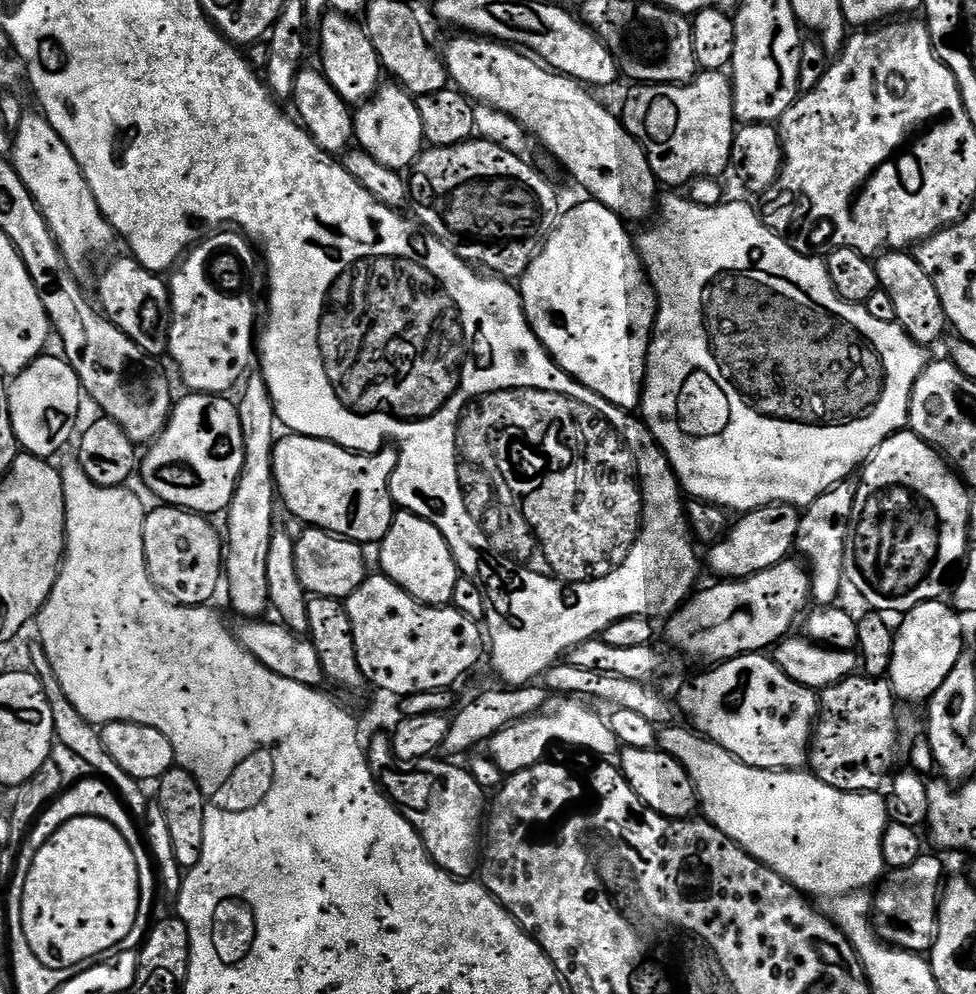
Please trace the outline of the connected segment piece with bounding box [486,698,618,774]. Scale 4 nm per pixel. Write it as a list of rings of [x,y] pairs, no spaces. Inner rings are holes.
[[[580,698],[549,699],[543,710],[498,730],[498,734],[494,734],[491,740],[487,741],[487,755],[505,774],[521,772],[541,763],[545,759],[544,751],[551,744],[573,744],[576,748],[597,752],[600,755],[597,757],[600,758],[615,757],[618,752],[618,741],[607,719],[603,715],[600,717],[594,709],[587,708],[584,704],[587,703]]]

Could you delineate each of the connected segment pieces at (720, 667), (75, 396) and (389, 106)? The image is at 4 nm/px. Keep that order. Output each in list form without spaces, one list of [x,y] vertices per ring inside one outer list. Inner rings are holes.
[[[751,652],[733,660],[717,663],[709,672],[693,678],[689,684],[680,688],[678,708],[689,720],[687,723],[699,735],[713,740],[722,750],[738,758],[746,766],[762,770],[800,770],[809,763],[812,733],[817,716],[820,714],[820,702],[813,689],[794,682],[778,667],[771,655]]]
[[[42,354],[37,360],[32,360],[19,374],[11,377],[10,383],[8,384],[8,409],[10,410],[10,422],[14,426],[14,434],[16,435],[16,443],[21,449],[35,456],[43,456],[45,458],[55,457],[55,452],[60,452],[68,444],[68,439],[73,436],[77,431],[76,419],[80,416],[80,396],[82,400],[82,389],[80,387],[80,379],[78,374],[74,374],[74,370],[68,365],[68,361],[64,359],[63,355],[56,354],[56,356],[48,356],[49,354]]]
[[[395,82],[381,83],[354,112],[354,140],[372,158],[387,168],[411,169],[426,147],[422,117],[418,114],[417,97]]]

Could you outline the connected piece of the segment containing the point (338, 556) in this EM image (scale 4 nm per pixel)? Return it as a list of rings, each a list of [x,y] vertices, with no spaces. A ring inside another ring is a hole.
[[[308,526],[301,536],[295,537],[295,542],[294,566],[298,566],[298,582],[302,582],[304,591],[311,595],[347,601],[348,596],[354,594],[354,590],[358,590],[370,575],[364,561],[365,549],[355,540]]]

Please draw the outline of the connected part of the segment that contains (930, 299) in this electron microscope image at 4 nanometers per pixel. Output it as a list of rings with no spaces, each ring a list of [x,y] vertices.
[[[888,250],[875,261],[880,291],[890,294],[894,301],[895,323],[901,324],[914,342],[931,346],[944,328],[949,327],[946,314],[942,310],[942,298],[938,298],[938,290],[934,290],[934,282],[930,282],[930,274],[918,266],[915,255],[908,250]]]

